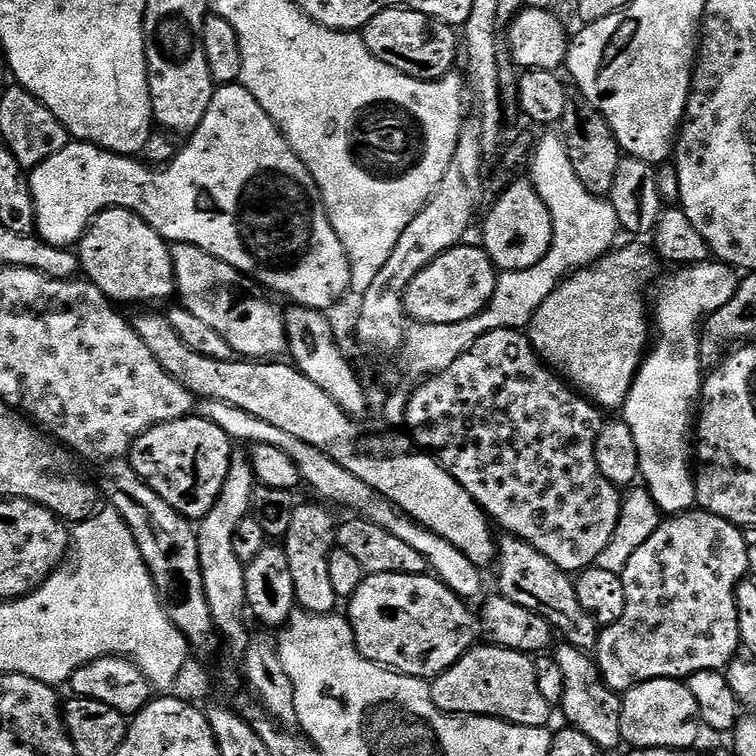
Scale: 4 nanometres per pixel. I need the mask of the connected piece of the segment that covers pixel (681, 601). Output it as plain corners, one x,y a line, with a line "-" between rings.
689,510
679,514
669,515
661,519
658,530
638,546
638,551
626,562
622,578
622,590
626,590
626,610
622,610
622,618
618,622
607,625
600,633
600,639
596,641
594,659
600,675
603,676
605,684
611,692
621,694
628,692
634,686
651,680
683,680
687,681
689,676
698,674
702,670
714,670
715,672
727,669
733,660
737,659
741,651
740,635
738,634
738,612
736,610
736,588
749,575
748,550
749,541
744,541
745,533
730,523
726,518
718,518
718,514
705,512
703,510

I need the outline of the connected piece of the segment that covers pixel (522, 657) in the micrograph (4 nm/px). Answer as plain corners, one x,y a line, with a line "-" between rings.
484,642
472,647
465,656
458,658
458,662
454,662
454,666
450,666
450,670
431,681
430,687
434,706
438,706
438,710
447,712
450,716
491,716
494,720
505,720
508,724
527,728
548,728
548,719
554,712
553,705
548,704
546,698
542,698
541,692
538,691
533,657
527,652
506,650
498,644

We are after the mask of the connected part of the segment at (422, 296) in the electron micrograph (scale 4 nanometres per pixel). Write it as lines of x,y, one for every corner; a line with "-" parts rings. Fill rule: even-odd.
468,242
461,243
455,248
446,250
438,258
434,258
434,262
430,262
430,266
422,269
410,282
410,286
406,286
404,291
405,317
417,324
442,324
446,326
450,322
467,322
487,308
496,289
497,279
498,269
483,247
471,248

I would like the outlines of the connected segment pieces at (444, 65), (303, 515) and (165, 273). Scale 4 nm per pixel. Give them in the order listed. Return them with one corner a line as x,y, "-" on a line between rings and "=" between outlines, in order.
387,8
382,10
362,30
366,50
394,66
402,74
415,80
440,80
453,71
452,63
458,56
458,32
453,25
443,24
441,20
418,14
409,8
=
297,503
294,518
290,518
290,528
282,538
282,547
286,562
290,564
290,578
294,578
297,605
303,611
313,612
316,616
331,616
337,611
338,598
328,577
328,556
337,547
338,520
332,517
333,509
327,503
315,503
=
108,208
104,212
99,212
99,214
92,219
91,224
89,224
88,229
84,231
84,236
78,245
78,255
80,258
80,267
82,269
83,275
86,277
89,284
98,286
98,290
102,290
102,294
112,302
117,305
120,304
144,304
140,306
152,306
155,300
164,300
168,295
173,295
176,292
176,275
174,274
174,266
172,265
172,249
170,247
169,241
164,240
153,230
147,222
142,219
138,214
134,214
130,210
125,208

